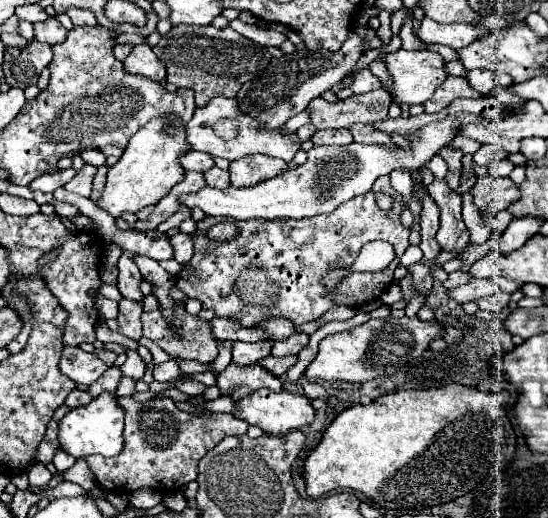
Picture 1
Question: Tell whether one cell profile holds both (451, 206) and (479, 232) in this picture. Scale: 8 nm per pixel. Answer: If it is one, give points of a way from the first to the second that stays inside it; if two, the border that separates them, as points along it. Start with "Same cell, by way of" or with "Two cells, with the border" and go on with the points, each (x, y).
Two cells, with the border (459, 193), (459, 196), (461, 196), (463, 203), (462, 218), (469, 233), (469, 244)

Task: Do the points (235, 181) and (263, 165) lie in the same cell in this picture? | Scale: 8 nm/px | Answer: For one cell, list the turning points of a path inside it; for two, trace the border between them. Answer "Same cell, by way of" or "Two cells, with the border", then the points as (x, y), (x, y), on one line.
Same cell, by way of (252, 178)

